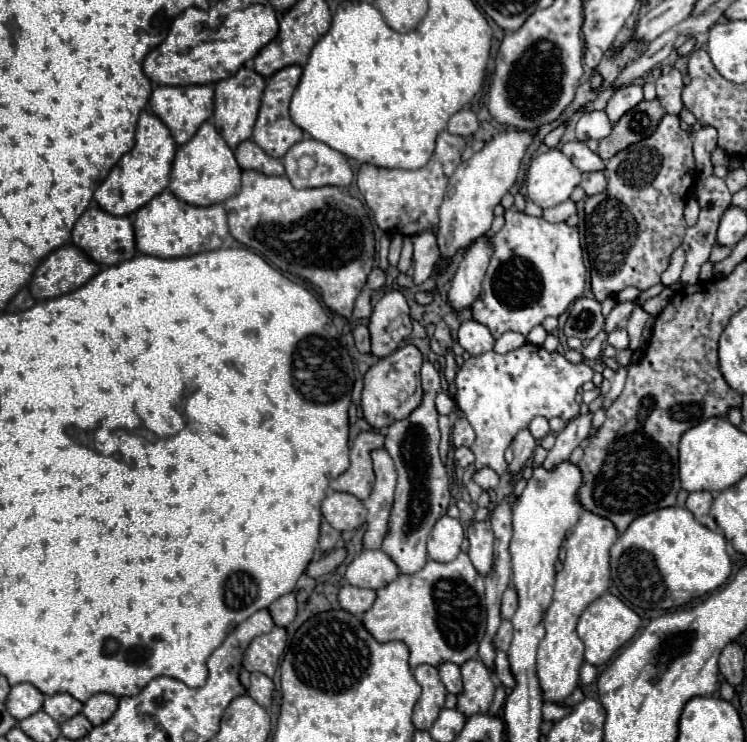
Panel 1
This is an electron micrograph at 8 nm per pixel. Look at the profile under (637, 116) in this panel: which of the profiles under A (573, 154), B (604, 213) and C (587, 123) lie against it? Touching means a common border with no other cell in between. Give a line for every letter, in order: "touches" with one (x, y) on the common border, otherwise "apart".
A: touches (600, 157)
B: touches (637, 141)
C: touches (608, 134)

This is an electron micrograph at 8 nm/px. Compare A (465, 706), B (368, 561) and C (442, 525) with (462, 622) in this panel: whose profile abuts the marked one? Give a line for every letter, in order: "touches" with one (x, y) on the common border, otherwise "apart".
A: touches (467, 659)
B: touches (390, 582)
C: touches (443, 562)

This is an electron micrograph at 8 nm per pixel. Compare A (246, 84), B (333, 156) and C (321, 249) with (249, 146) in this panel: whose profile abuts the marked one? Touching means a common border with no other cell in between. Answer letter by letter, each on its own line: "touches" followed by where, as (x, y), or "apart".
A: touches (242, 141)
B: touches (283, 166)
C: touches (263, 173)

